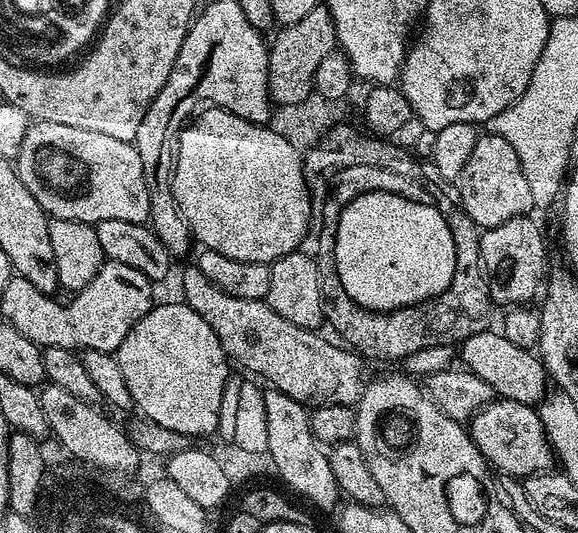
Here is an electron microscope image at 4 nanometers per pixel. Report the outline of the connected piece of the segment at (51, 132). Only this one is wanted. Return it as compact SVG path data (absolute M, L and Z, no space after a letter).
M34 121L24 135L24 143L20 143L20 151L16 158L16 168L20 175L20 183L36 195L36 203L51 219L76 219L92 226L97 226L104 219L124 219L124 223L147 224L150 219L150 200L148 199L148 183L144 179L144 163L140 163L138 148L129 141L112 139L108 135L100 135L100 131L84 131L84 127L64 127L64 123L48 123L47 121Z

